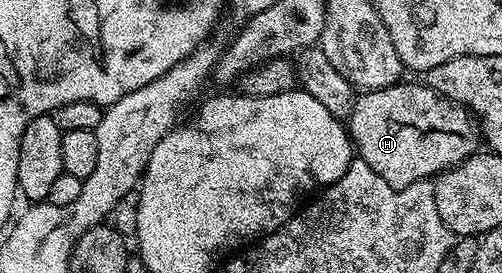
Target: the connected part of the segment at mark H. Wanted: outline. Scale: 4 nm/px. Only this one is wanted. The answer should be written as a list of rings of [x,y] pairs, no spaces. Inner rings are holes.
[[[399,81],[390,87],[375,91],[366,89],[355,98],[348,120],[348,134],[357,158],[363,159],[370,168],[392,189],[399,191],[421,179],[433,180],[443,171],[460,165],[480,147],[480,127],[466,108],[451,99],[445,99],[439,91],[433,91],[425,82],[406,83]]]

